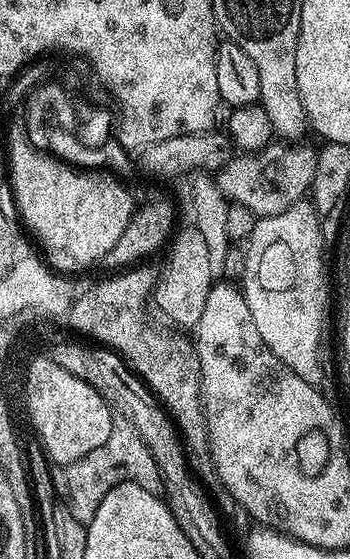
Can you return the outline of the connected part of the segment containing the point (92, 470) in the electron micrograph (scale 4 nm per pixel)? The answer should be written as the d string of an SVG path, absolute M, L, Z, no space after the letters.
M119 414L114 417L108 440L100 448L70 465L53 467L51 471L52 482L63 500L63 507L83 526L90 524L104 496L118 483L134 482L153 495L161 497L164 494L164 481L159 476L158 463L148 452L135 426Z

